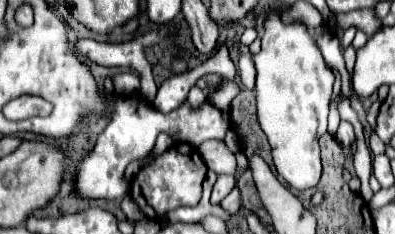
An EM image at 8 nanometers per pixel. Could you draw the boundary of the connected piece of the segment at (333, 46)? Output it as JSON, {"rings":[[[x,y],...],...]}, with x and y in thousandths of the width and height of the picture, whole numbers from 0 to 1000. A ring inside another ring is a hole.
{"rings":[[[838,137],[792,145],[792,162],[797,162],[797,188],[808,197],[823,265],[828,265],[838,291],[858,299],[858,316],[868,325],[868,333],[863,333],[863,342],[868,342],[868,350],[863,350],[863,385],[873,393],[873,410],[889,410],[889,350],[884,350],[889,325],[884,325],[884,299],[878,299],[878,282],[873,282],[868,231],[858,222],[858,171],[853,171]]]}

